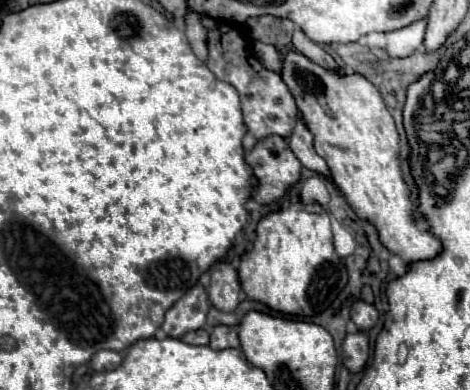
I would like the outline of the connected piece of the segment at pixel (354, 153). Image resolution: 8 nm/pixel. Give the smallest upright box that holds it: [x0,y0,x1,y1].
[282,51,442,267]

